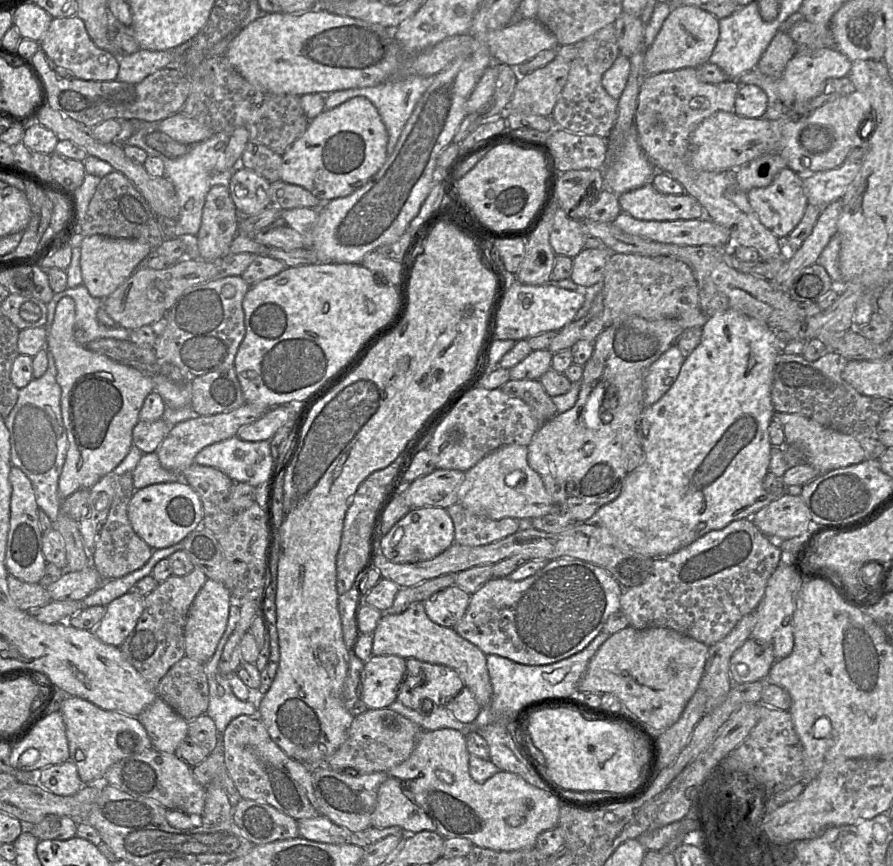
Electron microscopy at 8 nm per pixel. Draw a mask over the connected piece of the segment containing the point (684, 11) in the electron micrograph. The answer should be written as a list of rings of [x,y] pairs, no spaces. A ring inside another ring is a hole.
[[[673,5],[653,43],[645,48],[645,77],[709,62],[719,38],[719,19],[694,6]]]

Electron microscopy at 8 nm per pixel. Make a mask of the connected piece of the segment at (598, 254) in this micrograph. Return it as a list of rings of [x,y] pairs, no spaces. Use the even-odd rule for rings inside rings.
[[[607,247],[604,249],[584,248],[573,258],[570,279],[581,287],[601,283],[610,253],[615,252],[611,252]]]

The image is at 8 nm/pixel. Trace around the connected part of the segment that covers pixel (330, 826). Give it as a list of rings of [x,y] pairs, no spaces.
[[[318,815],[313,818],[297,820],[299,837],[328,844],[349,843],[351,831],[338,826],[328,818]]]

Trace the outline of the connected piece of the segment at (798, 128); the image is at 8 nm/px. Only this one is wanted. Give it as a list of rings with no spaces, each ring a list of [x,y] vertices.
[[[858,91],[827,102],[798,120],[770,120],[765,117],[744,118],[735,112],[719,111],[706,118],[692,133],[689,144],[689,161],[697,170],[717,172],[737,170],[758,157],[775,154],[781,156],[785,160],[786,166],[804,179],[816,172],[838,168],[847,160],[853,148],[867,147],[868,139],[860,138],[858,127],[870,111],[874,114],[867,97]]]

